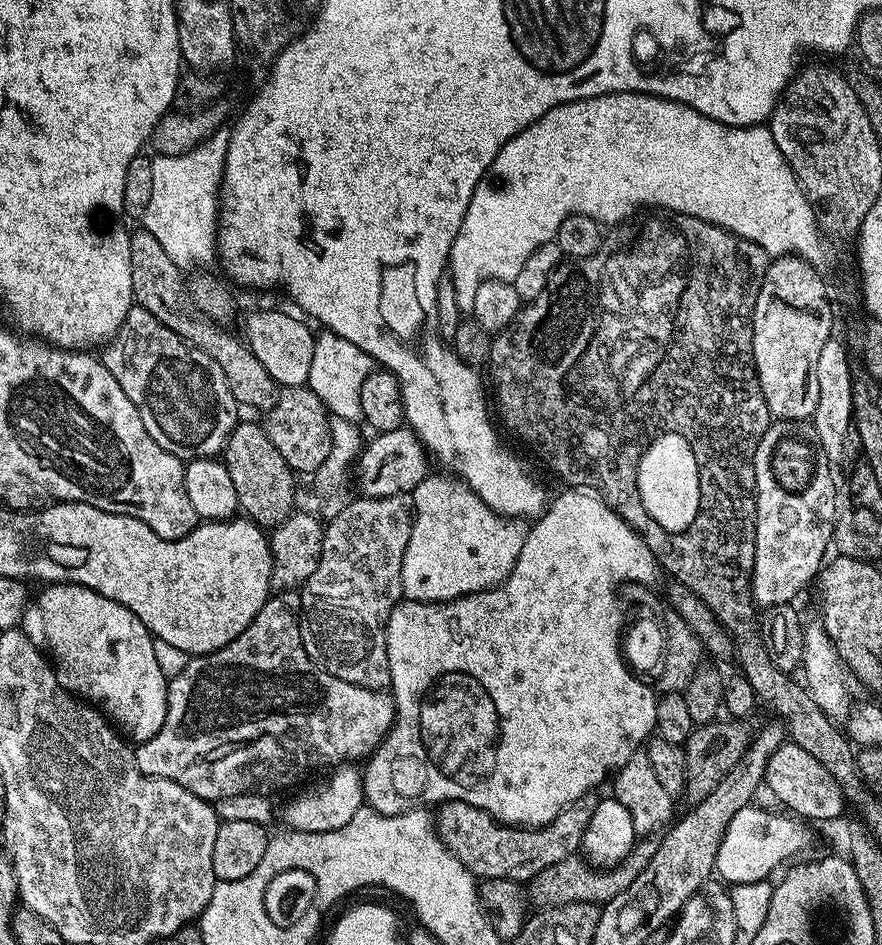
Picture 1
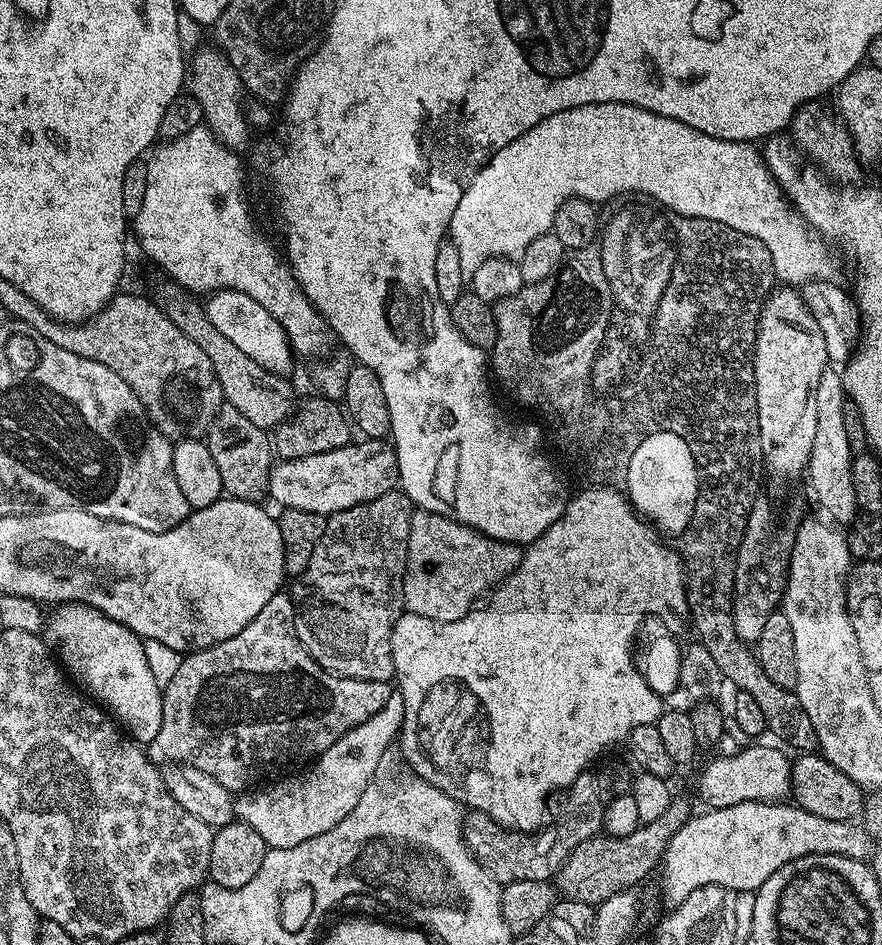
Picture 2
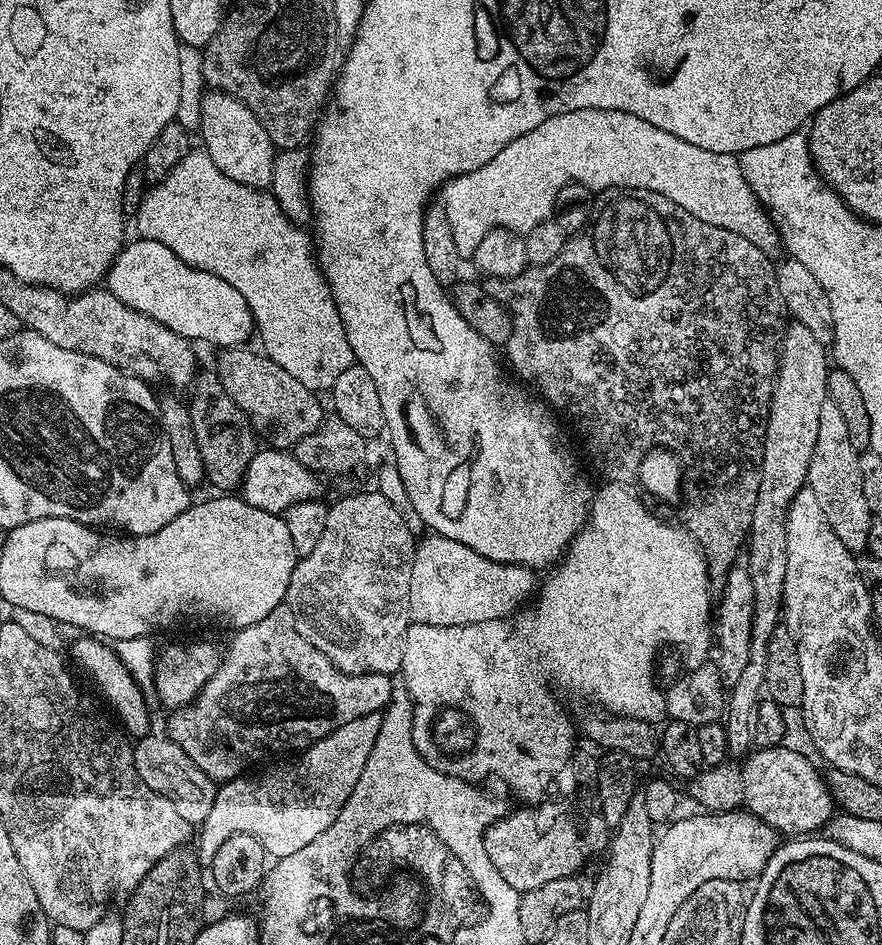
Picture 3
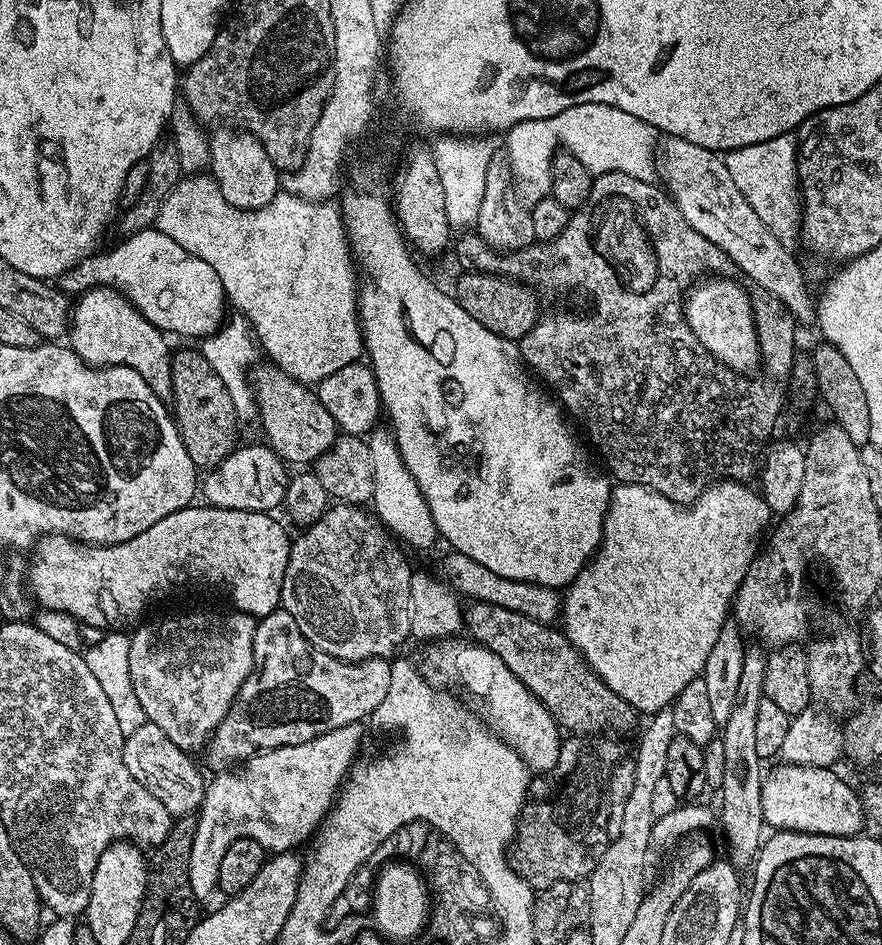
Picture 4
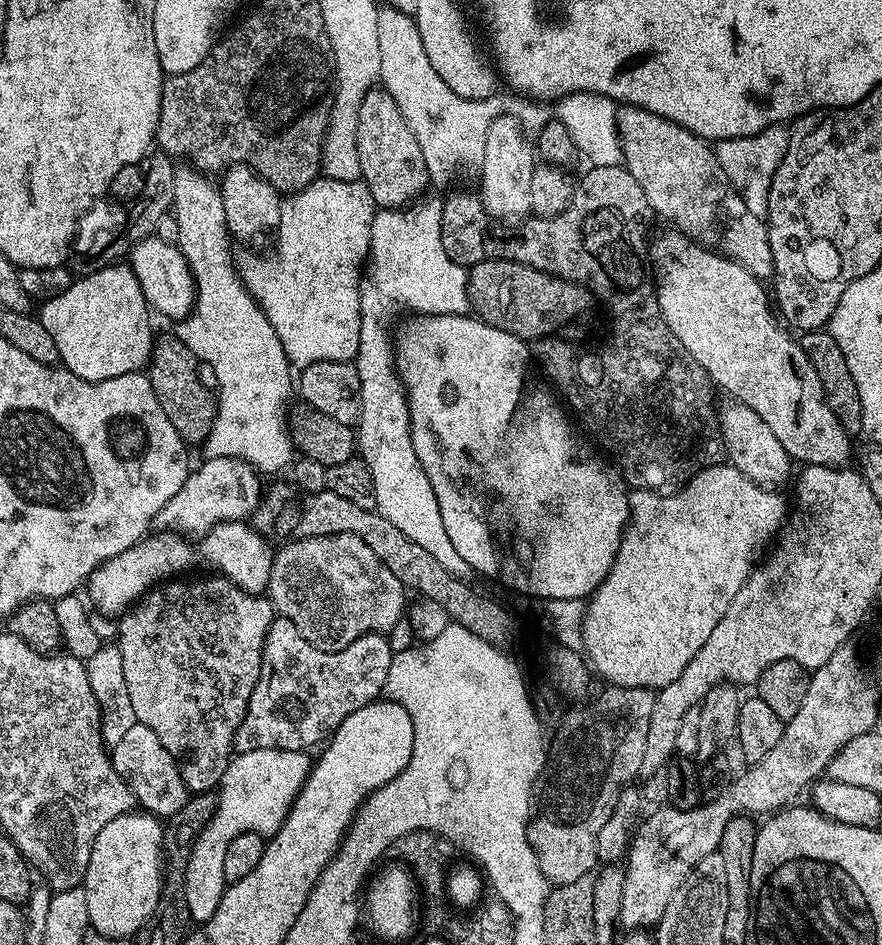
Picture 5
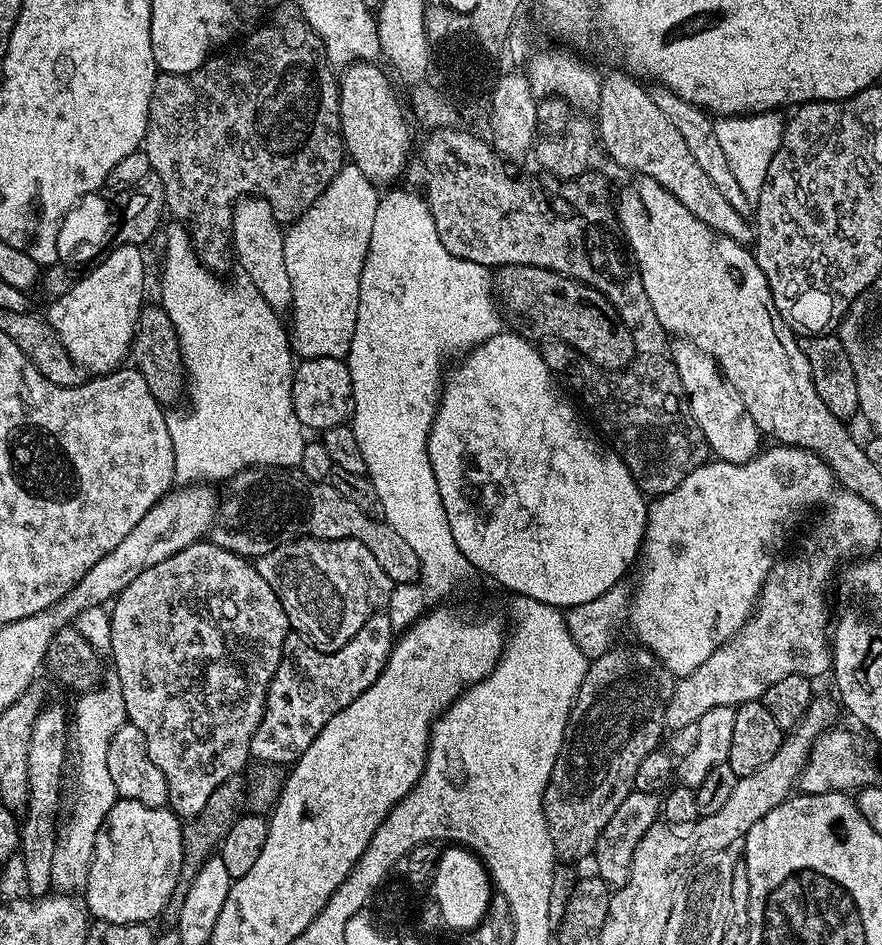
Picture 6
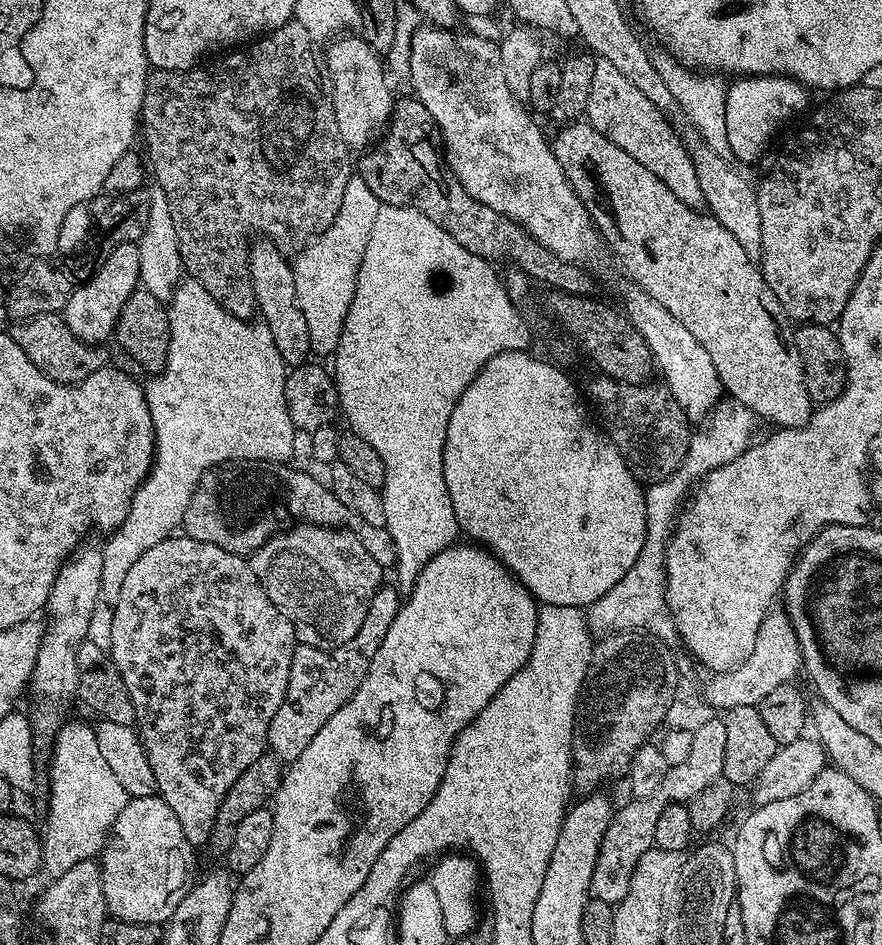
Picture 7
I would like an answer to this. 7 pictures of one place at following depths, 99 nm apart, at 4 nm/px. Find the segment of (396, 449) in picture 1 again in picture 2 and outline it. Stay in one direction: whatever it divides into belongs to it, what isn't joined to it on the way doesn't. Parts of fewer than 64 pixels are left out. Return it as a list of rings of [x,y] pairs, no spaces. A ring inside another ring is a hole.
[[[364,438],[359,442],[326,450],[326,454],[310,454],[301,460],[280,460],[268,479],[270,500],[280,504],[281,509],[310,510],[327,518],[393,491],[400,483],[395,447],[384,440]]]

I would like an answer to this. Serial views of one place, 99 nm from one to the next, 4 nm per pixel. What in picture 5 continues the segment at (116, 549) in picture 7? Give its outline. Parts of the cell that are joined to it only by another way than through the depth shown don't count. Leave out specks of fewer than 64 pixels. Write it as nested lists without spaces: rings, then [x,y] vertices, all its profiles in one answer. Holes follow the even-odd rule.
[[[180,166],[176,169],[176,177],[174,178],[174,198],[172,199],[173,205],[174,205],[174,215],[176,218],[176,238],[175,243],[178,245],[180,249],[180,253],[186,258],[186,262],[190,266],[190,270],[192,271],[192,277],[194,278],[194,282],[196,283],[196,300],[192,304],[192,311],[188,313],[187,316],[184,317],[183,320],[179,321],[175,325],[174,331],[176,335],[180,336],[182,338],[182,342],[186,342],[186,346],[190,346],[190,350],[195,354],[197,360],[200,361],[201,365],[207,366],[208,364],[210,367],[212,367],[212,376],[214,379],[216,379],[216,384],[214,383],[214,392],[215,395],[218,397],[216,402],[216,417],[214,418],[214,426],[210,430],[210,434],[208,435],[208,439],[204,441],[202,445],[202,451],[204,451],[203,455],[205,457],[210,456],[217,456],[218,458],[238,458],[239,460],[244,460],[246,463],[252,465],[253,468],[256,469],[257,472],[261,474],[267,474],[267,472],[280,472],[289,467],[293,463],[294,460],[294,445],[292,443],[292,433],[290,431],[290,424],[289,421],[286,419],[284,420],[284,411],[288,408],[288,399],[291,398],[291,396],[294,396],[294,368],[293,365],[289,364],[288,359],[286,358],[286,350],[282,350],[282,342],[278,338],[278,334],[274,334],[274,326],[270,326],[270,318],[266,318],[266,314],[264,311],[261,310],[261,308],[258,306],[258,302],[256,299],[252,297],[248,293],[248,288],[243,284],[240,280],[240,274],[237,268],[237,265],[234,263],[234,256],[232,260],[232,244],[234,245],[233,237],[230,235],[228,230],[228,223],[226,222],[226,210],[222,206],[222,198],[220,197],[220,189],[217,187],[215,183],[211,184],[209,177],[207,175],[201,174],[196,171],[195,168],[191,166]]]

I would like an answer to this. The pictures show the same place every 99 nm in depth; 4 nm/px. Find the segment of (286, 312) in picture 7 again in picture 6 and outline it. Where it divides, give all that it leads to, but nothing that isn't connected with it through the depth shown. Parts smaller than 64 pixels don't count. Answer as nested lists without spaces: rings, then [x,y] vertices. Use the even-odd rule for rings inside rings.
[[[245,196],[236,201],[232,209],[232,247],[234,260],[240,263],[239,271],[254,282],[258,294],[266,298],[277,313],[283,313],[292,307],[292,287],[290,273],[286,270],[288,254],[284,250],[284,233],[281,221],[272,204],[258,196]]]

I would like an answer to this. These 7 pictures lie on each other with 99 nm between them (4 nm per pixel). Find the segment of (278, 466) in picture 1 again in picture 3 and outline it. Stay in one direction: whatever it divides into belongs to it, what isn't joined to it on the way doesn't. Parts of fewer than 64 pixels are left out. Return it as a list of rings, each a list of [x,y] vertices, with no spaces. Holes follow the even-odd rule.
[[[208,370],[205,376],[204,373],[197,375],[191,385],[192,400],[190,399],[189,412],[193,420],[192,432],[197,448],[201,452],[207,483],[212,483],[217,493],[232,494],[243,485],[246,466],[250,466],[250,462],[257,454],[258,436],[248,417],[242,410],[238,410],[238,406],[234,406],[229,396],[217,394],[204,400],[204,392],[210,391],[211,388],[214,390],[220,388],[220,380],[212,370]]]

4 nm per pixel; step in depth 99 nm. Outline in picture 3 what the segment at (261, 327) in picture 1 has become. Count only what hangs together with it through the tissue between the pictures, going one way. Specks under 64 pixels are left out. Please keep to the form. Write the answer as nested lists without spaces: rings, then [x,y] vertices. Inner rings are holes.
[[[136,238],[133,244],[125,243],[110,266],[106,287],[118,302],[126,302],[132,310],[154,318],[154,322],[162,322],[174,334],[193,342],[205,340],[216,344],[217,349],[234,348],[247,345],[248,335],[254,332],[246,298],[230,282],[190,267],[178,259],[174,250],[166,250],[162,242]]]

